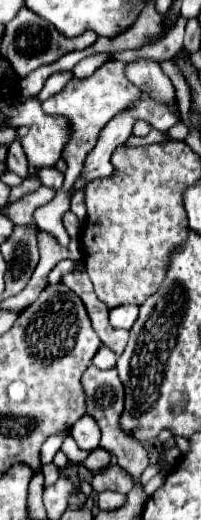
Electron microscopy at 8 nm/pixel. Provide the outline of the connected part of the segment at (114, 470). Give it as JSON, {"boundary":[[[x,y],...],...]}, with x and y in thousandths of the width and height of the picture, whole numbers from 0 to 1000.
{"boundary":[[[547,894],[507,902],[507,910],[478,910],[458,921],[458,956],[478,956],[507,944],[587,944],[587,948],[647,948],[657,940],[657,917],[587,894]]]}

